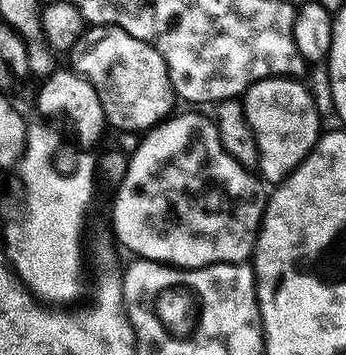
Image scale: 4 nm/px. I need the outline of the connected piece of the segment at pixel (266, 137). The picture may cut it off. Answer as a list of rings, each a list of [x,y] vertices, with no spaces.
[[[294,76],[262,78],[246,89],[240,101],[248,116],[248,124],[256,136],[257,173],[267,183],[282,182],[310,154],[320,137],[317,106],[307,83]]]

